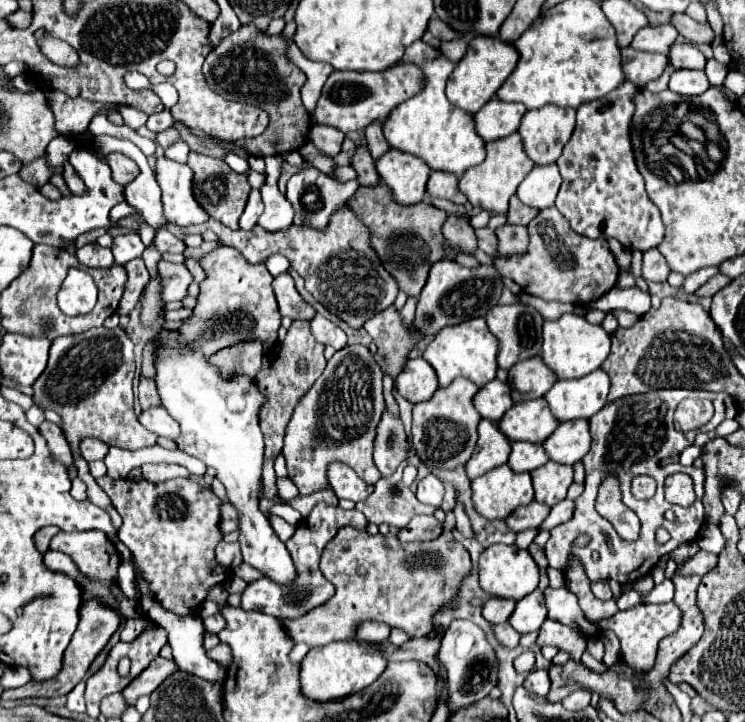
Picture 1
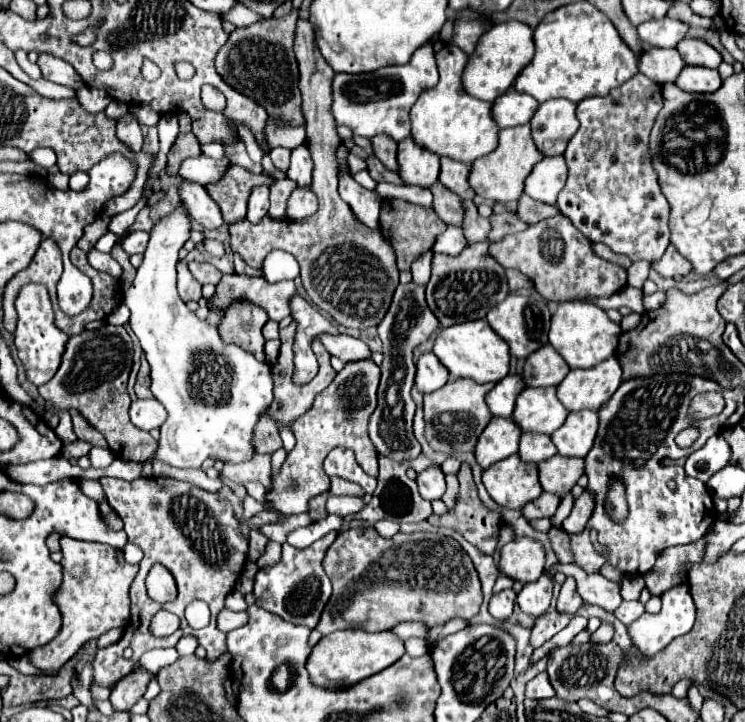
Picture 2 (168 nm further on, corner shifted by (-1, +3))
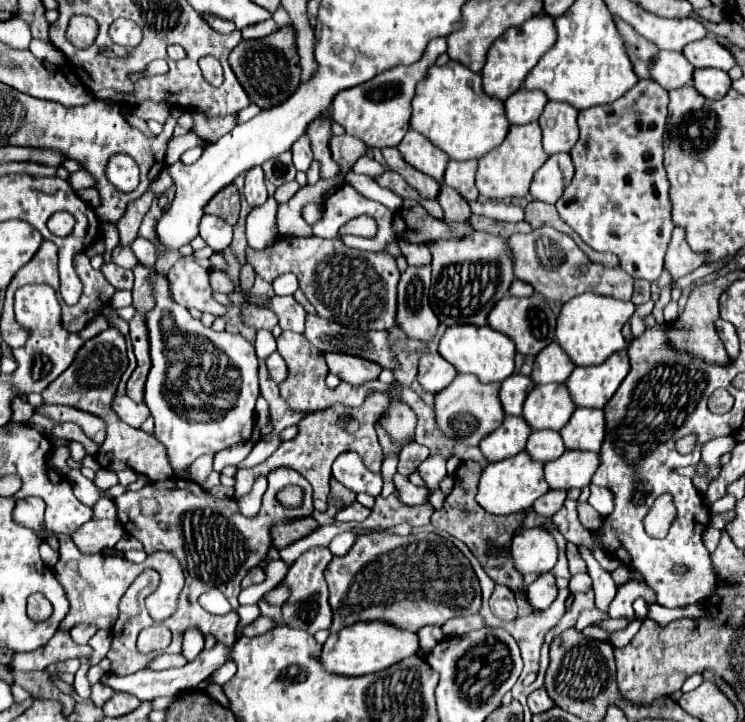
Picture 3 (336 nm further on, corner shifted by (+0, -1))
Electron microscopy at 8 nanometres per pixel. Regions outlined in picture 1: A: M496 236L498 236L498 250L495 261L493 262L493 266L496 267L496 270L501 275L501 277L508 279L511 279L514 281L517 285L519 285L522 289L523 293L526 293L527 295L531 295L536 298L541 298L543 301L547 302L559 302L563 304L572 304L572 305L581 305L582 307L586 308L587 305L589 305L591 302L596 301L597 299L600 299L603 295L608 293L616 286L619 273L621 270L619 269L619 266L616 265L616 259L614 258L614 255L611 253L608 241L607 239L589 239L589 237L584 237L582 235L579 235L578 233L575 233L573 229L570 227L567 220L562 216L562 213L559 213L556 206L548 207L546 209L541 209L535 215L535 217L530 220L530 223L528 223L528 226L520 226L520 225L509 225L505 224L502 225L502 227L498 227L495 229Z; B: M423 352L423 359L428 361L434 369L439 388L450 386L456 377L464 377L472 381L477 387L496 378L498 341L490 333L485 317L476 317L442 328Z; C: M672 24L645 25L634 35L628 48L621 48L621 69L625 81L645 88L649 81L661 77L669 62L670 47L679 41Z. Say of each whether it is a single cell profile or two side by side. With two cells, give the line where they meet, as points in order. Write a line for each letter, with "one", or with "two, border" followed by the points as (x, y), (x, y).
A: two, border (527, 226), (527, 251), (511, 256), (498, 255)
B: one
C: two, border (629, 47), (636, 50), (666, 54)

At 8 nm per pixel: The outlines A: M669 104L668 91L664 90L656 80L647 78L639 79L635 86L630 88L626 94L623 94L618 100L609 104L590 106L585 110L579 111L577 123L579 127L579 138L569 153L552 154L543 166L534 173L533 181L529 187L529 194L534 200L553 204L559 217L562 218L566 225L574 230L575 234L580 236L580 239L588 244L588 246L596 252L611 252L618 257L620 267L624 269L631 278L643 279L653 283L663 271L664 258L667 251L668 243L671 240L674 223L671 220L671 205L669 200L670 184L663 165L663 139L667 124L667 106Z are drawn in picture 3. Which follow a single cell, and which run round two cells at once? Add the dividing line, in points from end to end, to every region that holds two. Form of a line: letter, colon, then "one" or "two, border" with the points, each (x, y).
A: two, border (569, 153), (573, 174), (555, 205)

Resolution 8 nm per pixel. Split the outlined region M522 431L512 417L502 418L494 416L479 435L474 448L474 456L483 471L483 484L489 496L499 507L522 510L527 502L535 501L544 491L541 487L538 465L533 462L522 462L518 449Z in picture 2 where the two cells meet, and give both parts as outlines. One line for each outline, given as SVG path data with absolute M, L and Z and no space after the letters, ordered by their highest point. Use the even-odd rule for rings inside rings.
M494 416L479 435L474 448L474 456L481 468L486 469L518 453L522 431L512 417L502 418Z
M519 453L494 462L483 471L483 484L499 507L522 510L527 502L535 501L544 491L538 465L522 462Z

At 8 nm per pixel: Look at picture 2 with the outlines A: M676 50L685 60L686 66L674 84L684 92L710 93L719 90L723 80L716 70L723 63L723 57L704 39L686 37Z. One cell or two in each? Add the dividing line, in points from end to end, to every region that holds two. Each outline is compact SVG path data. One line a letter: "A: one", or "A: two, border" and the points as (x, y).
A: two, border (686, 65), (703, 65), (715, 69)

